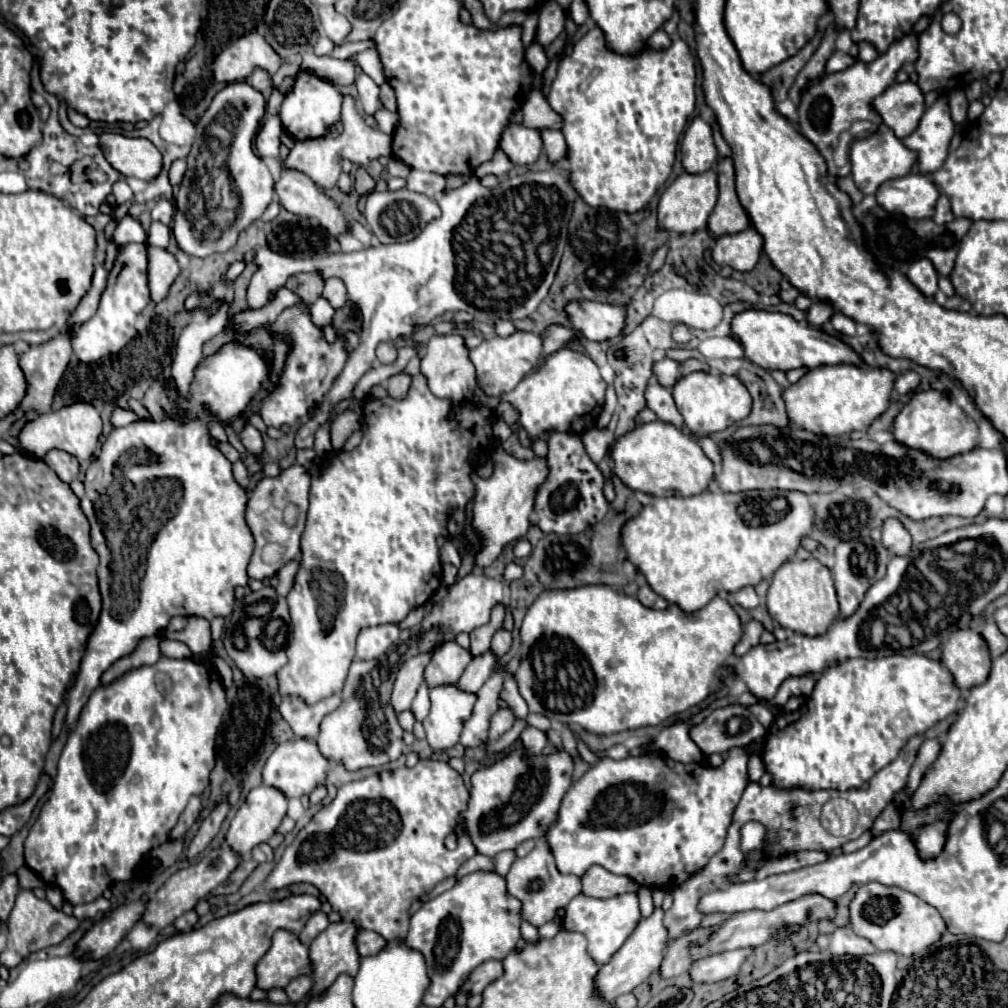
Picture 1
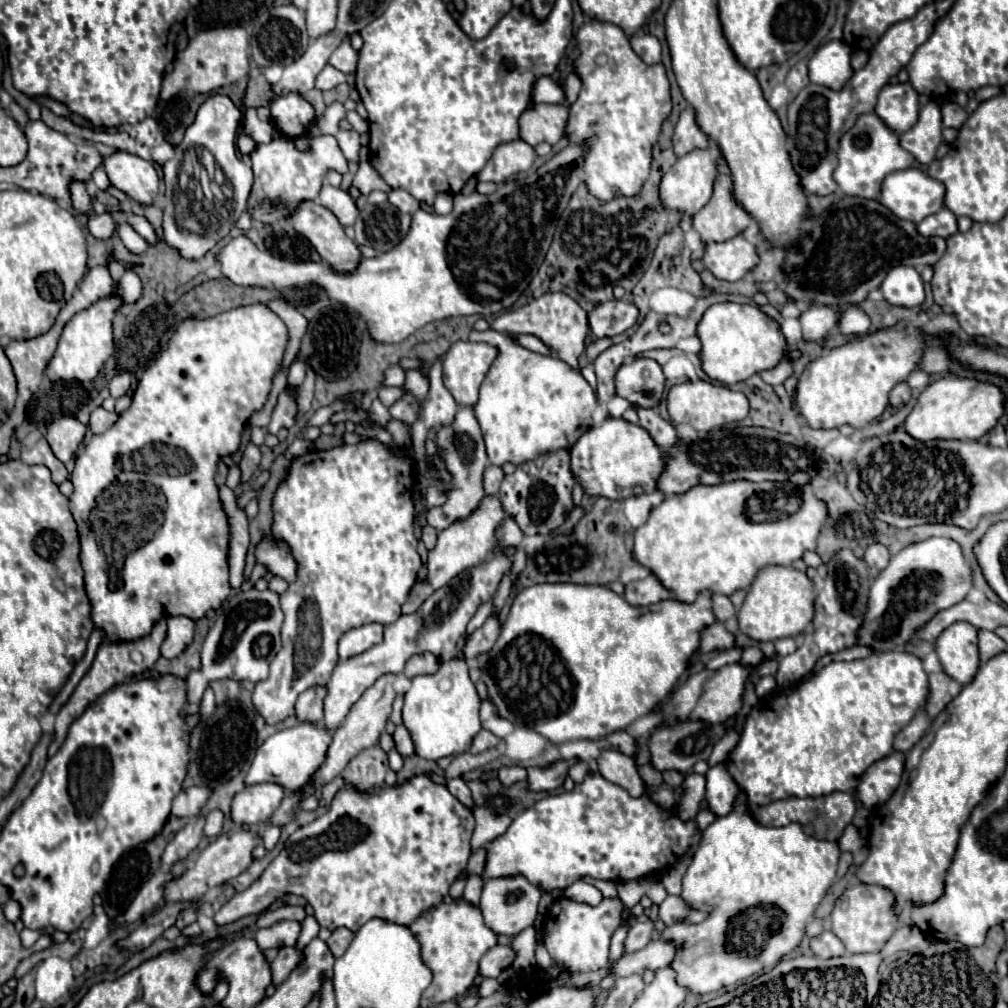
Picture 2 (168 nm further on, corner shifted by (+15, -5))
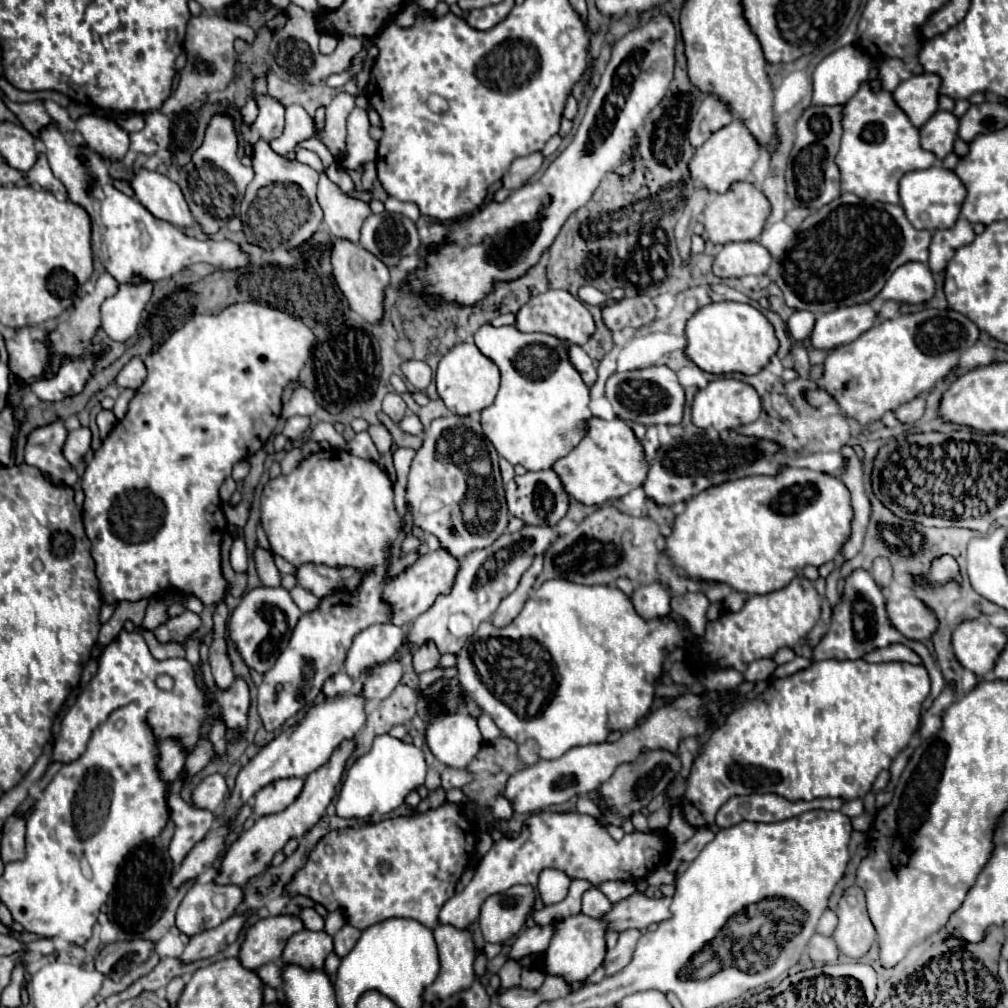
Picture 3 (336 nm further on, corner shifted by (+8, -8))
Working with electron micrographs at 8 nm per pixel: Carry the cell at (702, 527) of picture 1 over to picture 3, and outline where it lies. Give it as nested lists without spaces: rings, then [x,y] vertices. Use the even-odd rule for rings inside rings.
[[[789,468],[777,476],[745,476],[711,486],[685,502],[685,510],[675,516],[671,534],[665,536],[663,552],[693,580],[723,582],[735,592],[767,594],[787,586],[805,566],[821,566],[837,558],[841,544],[849,538],[851,502],[845,484],[823,472]]]

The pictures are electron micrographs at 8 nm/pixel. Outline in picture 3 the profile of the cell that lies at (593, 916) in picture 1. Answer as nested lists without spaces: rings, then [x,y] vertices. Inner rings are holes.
[[[583,912],[557,922],[555,934],[553,934],[551,944],[545,950],[545,956],[541,962],[545,972],[555,974],[555,976],[563,976],[569,982],[585,980],[587,976],[591,976],[601,966],[601,962],[605,958],[605,934],[607,934],[607,930],[609,930],[609,926],[605,920],[591,918]]]

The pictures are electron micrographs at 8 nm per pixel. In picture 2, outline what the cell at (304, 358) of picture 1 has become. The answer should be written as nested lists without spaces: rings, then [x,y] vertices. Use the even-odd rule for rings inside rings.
[[[284,391],[278,399],[278,405],[272,413],[272,421],[268,425],[268,433],[276,435],[282,427],[290,429],[296,421],[296,415],[298,415],[298,407],[296,407],[296,401],[292,399],[292,395],[288,391]]]

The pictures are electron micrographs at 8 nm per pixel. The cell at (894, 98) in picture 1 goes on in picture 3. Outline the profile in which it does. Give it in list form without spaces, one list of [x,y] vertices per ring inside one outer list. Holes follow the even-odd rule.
[[[919,74],[901,82],[893,92],[893,100],[909,116],[915,128],[923,126],[927,118],[931,118],[931,114],[937,112],[939,84],[939,76]]]

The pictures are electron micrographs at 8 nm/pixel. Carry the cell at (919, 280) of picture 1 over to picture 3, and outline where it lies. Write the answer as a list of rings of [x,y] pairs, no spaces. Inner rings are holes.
[[[909,262],[899,266],[893,276],[887,280],[879,298],[907,302],[907,304],[925,304],[935,294],[935,280],[927,264]]]

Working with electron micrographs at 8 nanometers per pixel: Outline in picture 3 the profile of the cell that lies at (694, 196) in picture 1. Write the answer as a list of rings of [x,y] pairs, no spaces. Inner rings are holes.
[[[733,118],[733,122],[729,126],[715,132],[703,146],[699,146],[695,150],[695,154],[689,162],[689,176],[699,188],[703,188],[707,192],[723,194],[733,182],[747,178],[751,166],[757,162],[761,152],[763,152],[763,148],[755,142],[755,138],[749,134],[749,130],[743,126],[743,122],[739,122],[739,118]]]

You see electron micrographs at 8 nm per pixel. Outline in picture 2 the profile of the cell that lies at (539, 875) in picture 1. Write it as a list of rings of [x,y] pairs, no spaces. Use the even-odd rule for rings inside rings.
[[[500,877],[500,879],[490,879],[482,887],[480,895],[480,911],[484,917],[484,923],[498,935],[508,935],[514,937],[522,929],[534,925],[536,913],[538,913],[538,901],[540,901],[540,889],[530,885],[524,877]]]

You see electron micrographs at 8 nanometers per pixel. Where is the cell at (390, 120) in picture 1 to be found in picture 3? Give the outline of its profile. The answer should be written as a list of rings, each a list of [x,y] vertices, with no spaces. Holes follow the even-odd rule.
[[[354,108],[347,118],[347,154],[341,166],[359,170],[363,162],[377,158],[377,142],[369,136],[369,118],[365,110]]]

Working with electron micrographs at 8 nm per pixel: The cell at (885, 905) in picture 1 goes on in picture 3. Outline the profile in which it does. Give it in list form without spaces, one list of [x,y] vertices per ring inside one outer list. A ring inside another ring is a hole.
[[[851,886],[845,890],[843,898],[839,900],[837,918],[839,924],[833,932],[833,938],[839,950],[849,958],[863,958],[877,940],[877,932],[867,916],[865,894],[859,886]]]

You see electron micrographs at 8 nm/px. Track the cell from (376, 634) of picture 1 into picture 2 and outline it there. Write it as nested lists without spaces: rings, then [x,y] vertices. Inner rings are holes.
[[[368,623],[368,625],[346,631],[338,641],[340,661],[364,653],[366,649],[374,647],[376,643],[382,643],[382,639],[384,639],[384,625],[380,625],[380,623]]]

